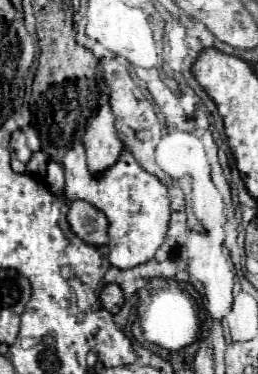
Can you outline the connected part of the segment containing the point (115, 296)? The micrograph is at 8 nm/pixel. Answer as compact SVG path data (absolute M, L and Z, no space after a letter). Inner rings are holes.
M111 283L111 285L105 285L103 287L103 291L101 291L101 295L99 295L99 299L101 299L101 305L109 311L109 313L119 313L119 309L123 307L123 291L121 291L121 287L117 287L115 283Z

